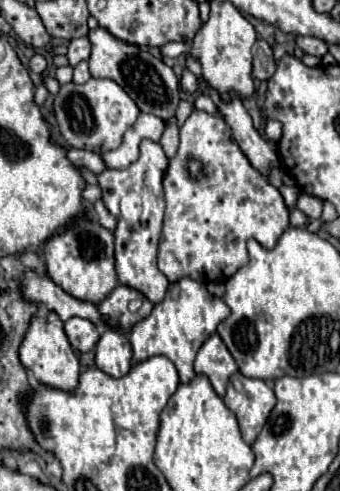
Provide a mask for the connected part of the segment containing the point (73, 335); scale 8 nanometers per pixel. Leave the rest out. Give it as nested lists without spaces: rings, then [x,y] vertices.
[[[71,317],[65,323],[65,333],[69,337],[69,343],[71,343],[73,351],[77,351],[77,353],[91,351],[99,341],[97,327],[91,321],[81,319],[81,317]]]

